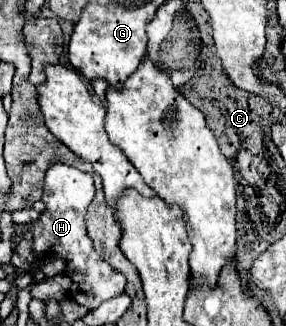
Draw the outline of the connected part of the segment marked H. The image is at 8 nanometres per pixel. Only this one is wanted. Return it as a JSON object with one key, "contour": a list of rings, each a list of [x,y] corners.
{"contour":[[[54,163],[52,167],[48,167],[44,179],[42,201],[46,203],[46,211],[40,215],[38,221],[26,225],[30,227],[30,231],[34,231],[34,251],[42,255],[58,253],[68,261],[66,275],[72,279],[70,297],[76,303],[84,305],[86,309],[94,309],[102,301],[120,295],[126,287],[126,277],[122,277],[122,273],[118,273],[110,263],[106,263],[96,253],[92,241],[86,235],[84,215],[92,197],[94,197],[94,181],[88,173],[82,173],[80,169],[64,163]]]}

